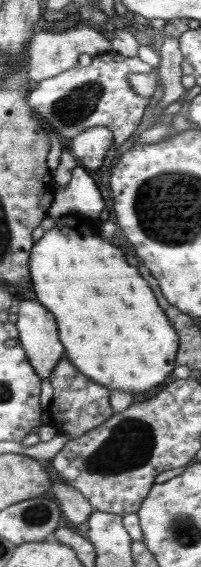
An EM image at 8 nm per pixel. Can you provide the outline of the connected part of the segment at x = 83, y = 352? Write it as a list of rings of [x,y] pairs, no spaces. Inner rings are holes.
[[[67,213],[55,219],[54,227],[46,231],[33,248],[31,258],[32,289],[29,295],[42,302],[59,319],[58,333],[66,347],[69,360],[91,381],[104,384],[107,389],[128,391],[137,400],[147,398],[147,391],[157,387],[172,375],[175,355],[178,351],[179,335],[173,322],[157,305],[153,291],[137,267],[125,261],[123,251],[105,243],[95,235],[79,233],[73,223],[78,213]]]

